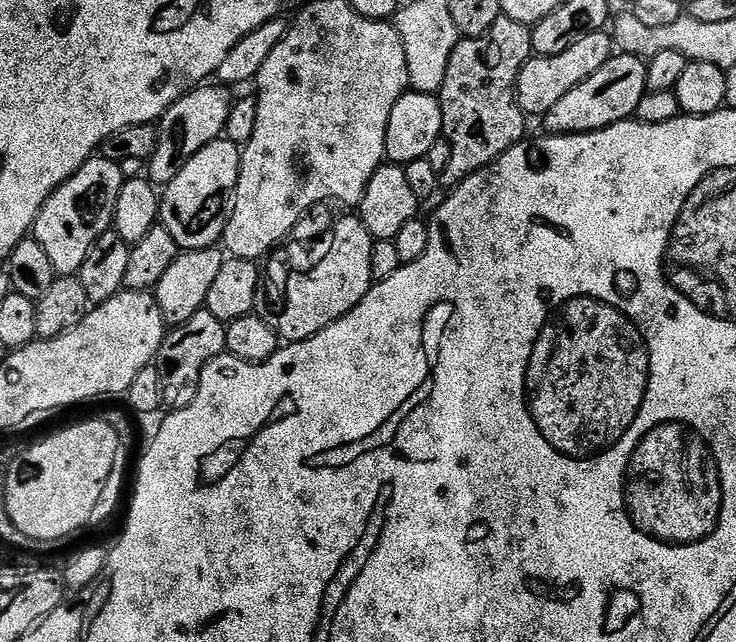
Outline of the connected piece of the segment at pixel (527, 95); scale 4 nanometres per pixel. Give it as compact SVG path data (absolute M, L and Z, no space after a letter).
M607 31L586 34L586 38L574 42L574 46L570 46L570 50L562 50L562 54L533 55L532 59L520 67L516 83L516 103L524 111L525 117L543 118L565 94L574 90L574 86L582 86L582 82L586 82L590 74L602 70L602 66L606 66L606 62L613 55L613 40Z

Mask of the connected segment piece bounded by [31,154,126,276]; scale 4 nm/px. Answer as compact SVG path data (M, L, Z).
M93 155L40 207L31 235L40 243L42 250L46 250L50 266L54 266L60 276L76 276L82 262L86 262L86 254L90 254L90 246L94 246L101 234L113 227L118 194L126 179L124 170L104 156Z

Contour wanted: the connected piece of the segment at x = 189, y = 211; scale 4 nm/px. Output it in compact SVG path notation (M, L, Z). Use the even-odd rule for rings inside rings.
M221 138L202 146L182 170L163 189L160 196L159 223L170 230L181 250L211 248L221 243L228 224L230 205L240 177L241 145Z

